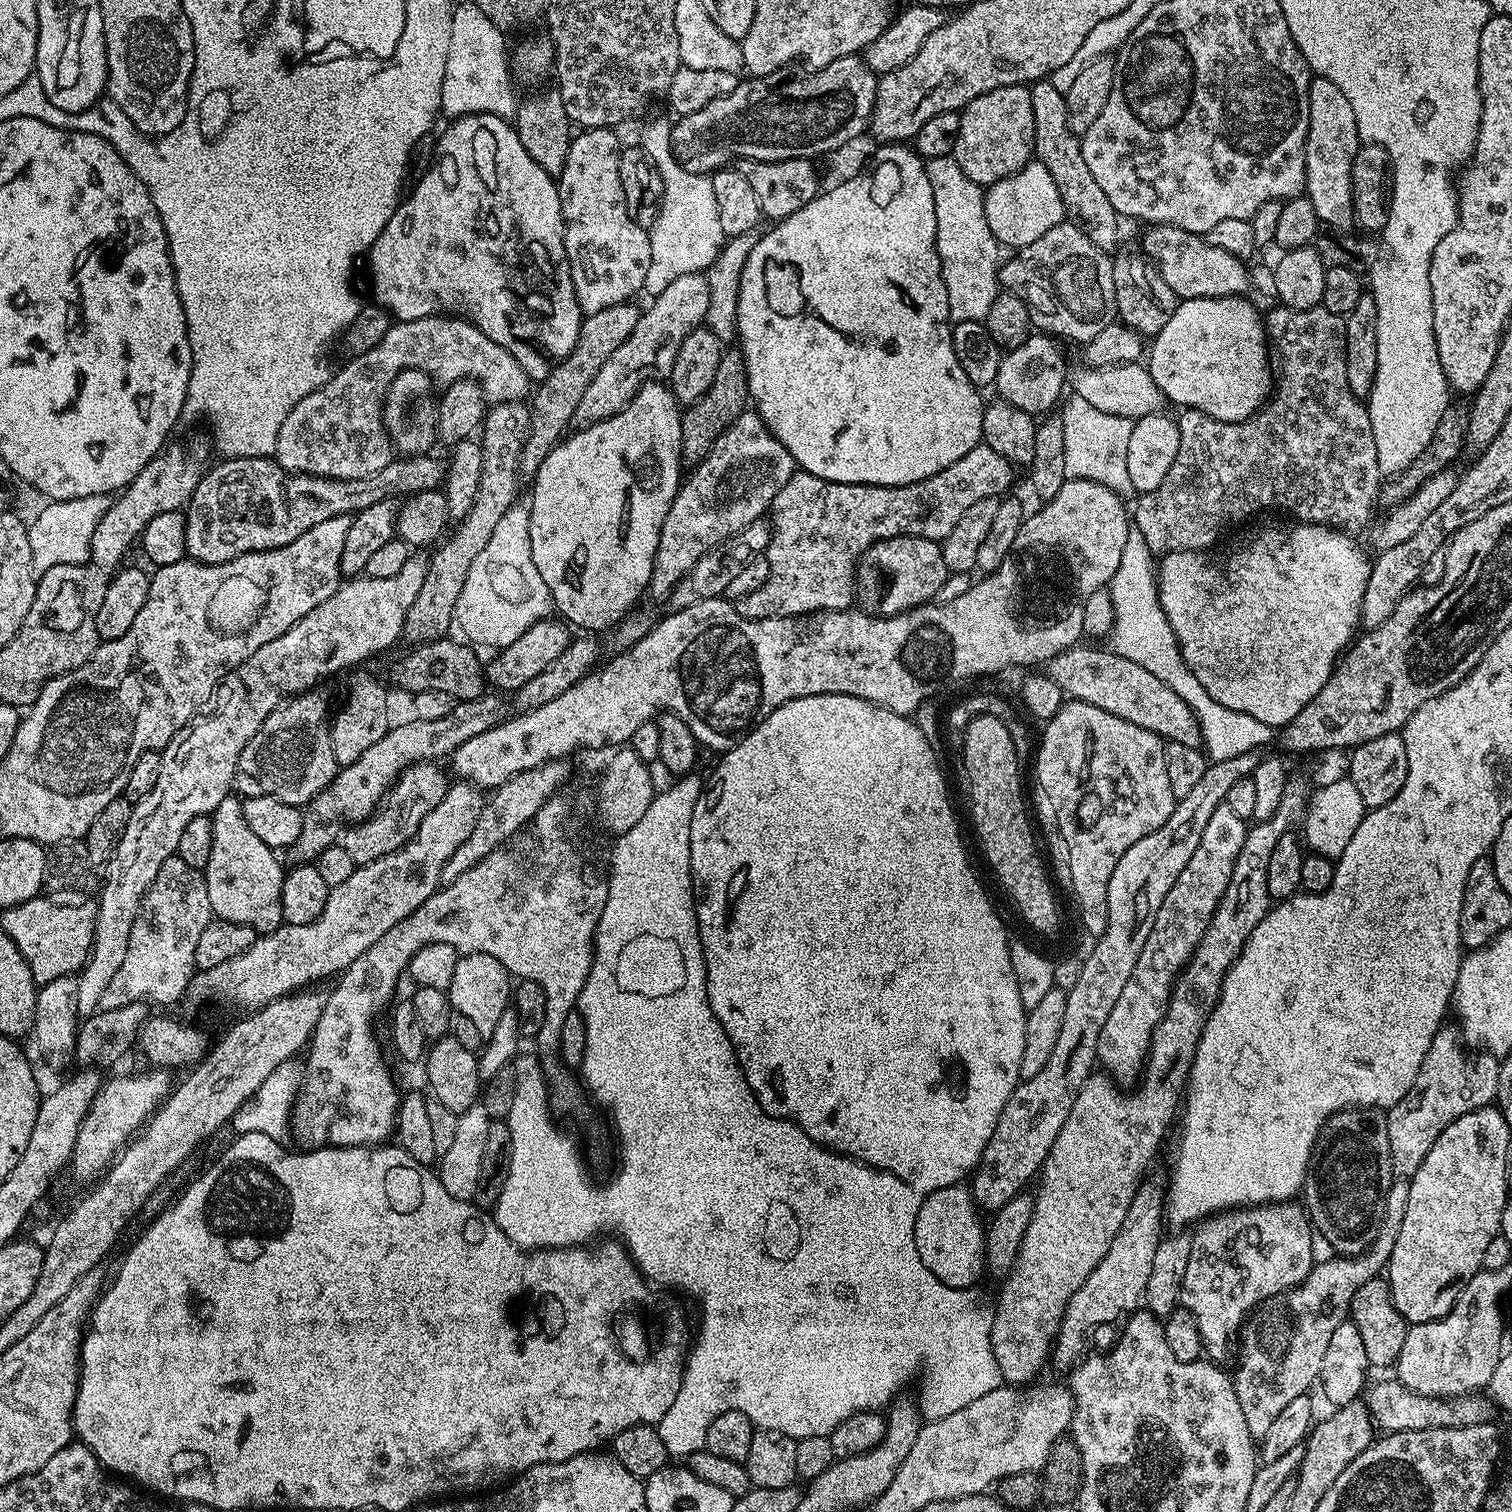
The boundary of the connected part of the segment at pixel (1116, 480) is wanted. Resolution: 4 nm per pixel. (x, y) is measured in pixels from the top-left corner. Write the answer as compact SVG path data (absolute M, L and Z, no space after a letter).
M1069 395L1063 401L1064 433L1066 434L1066 474L1069 480L1098 482L1114 490L1121 498L1133 495L1130 474L1126 471L1126 449L1130 443L1133 421L1118 414L1102 414L1090 406L1086 398Z

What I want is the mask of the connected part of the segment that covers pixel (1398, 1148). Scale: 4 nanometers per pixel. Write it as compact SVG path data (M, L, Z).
M1441 1026L1434 1034L1434 1042L1430 1042L1430 1050L1426 1050L1426 1058L1422 1058L1422 1066L1418 1069L1418 1078L1414 1078L1414 1086L1410 1086L1406 1098L1402 1098L1402 1102L1387 1109L1392 1181L1384 1211L1384 1222L1376 1243L1360 1256L1337 1255L1335 1260L1327 1260L1321 1264L1313 1263L1310 1274L1302 1283L1288 1292L1281 1292L1279 1296L1264 1301L1262 1307L1255 1313L1254 1319L1243 1329L1244 1341L1240 1344L1240 1361L1237 1362L1236 1372L1234 1371L1232 1376L1232 1385L1238 1394L1238 1403L1242 1405L1242 1414L1246 1418L1246 1426L1253 1438L1262 1438L1266 1430L1270 1430L1274 1418L1282 1414L1288 1403L1294 1402L1296 1396L1305 1395L1309 1391L1307 1388L1311 1384L1313 1387L1319 1381L1322 1358L1326 1358L1326 1346L1330 1346L1334 1330L1338 1330L1340 1323L1349 1319L1352 1299L1354 1294L1358 1294L1358 1286L1377 1279L1385 1271L1390 1254L1394 1250L1396 1231L1398 1226L1402 1226L1402 1214L1406 1214L1406 1198L1410 1198L1410 1182L1414 1174L1418 1174L1418 1166L1426 1162L1430 1146L1438 1142L1438 1134L1442 1134L1442 1130L1446 1130L1450 1122L1462 1118L1462 1114L1470 1114L1470 1110L1487 1108L1496 1099L1500 1060L1491 1052L1473 1050L1466 1046L1459 1031L1455 1027L1448 1027Z

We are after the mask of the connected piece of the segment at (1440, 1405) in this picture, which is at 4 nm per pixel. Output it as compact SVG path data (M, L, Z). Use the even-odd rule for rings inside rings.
M1395 1378L1380 1380L1376 1385L1374 1384L1367 1389L1366 1403L1373 1425L1377 1429L1384 1428L1380 1430L1385 1433L1409 1432L1410 1430L1422 1430L1423 1428L1461 1428L1462 1426L1487 1424L1490 1420L1487 1404L1489 1401L1480 1394L1469 1394L1455 1398L1427 1397L1411 1392L1406 1385L1401 1384Z

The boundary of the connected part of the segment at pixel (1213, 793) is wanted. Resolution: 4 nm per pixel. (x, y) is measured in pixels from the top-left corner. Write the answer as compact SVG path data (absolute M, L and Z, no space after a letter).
M1260 748L1250 750L1246 754L1238 754L1238 758L1213 760L1208 765L1206 774L1190 790L1190 794L1179 797L1176 809L1154 830L1154 834L1146 834L1146 838L1138 838L1134 846L1118 858L1118 866L1114 866L1114 874L1110 874L1110 886L1106 886L1106 918L1108 925L1101 936L1095 937L1092 953L1083 957L1082 974L1078 974L1078 982L1066 992L1066 1011L1062 1014L1062 1026L1058 1029L1058 1039L1050 1058L1038 1074L1029 1080L1021 1080L1010 1094L1006 1106L1002 1106L1002 1114L998 1114L998 1126L994 1126L994 1134L990 1134L990 1142L986 1142L986 1150L982 1150L982 1158L976 1163L974 1175L971 1177L970 1191L972 1200L981 1213L991 1214L1002 1210L1010 1198L1014 1198L1029 1187L1028 1179L1035 1177L1044 1167L1050 1154L1050 1146L1054 1146L1054 1138L1058 1138L1058 1130L1070 1118L1070 1106L1074 1106L1074 1098L1078 1098L1078 1090L1094 1074L1098 1061L1096 1047L1098 1034L1102 1034L1102 1026L1106 1026L1106 1018L1110 1018L1110 1010L1118 1003L1122 989L1130 974L1134 974L1134 966L1138 966L1138 958L1142 954L1142 946L1146 946L1146 938L1150 938L1150 930L1154 930L1154 918L1158 910L1162 910L1162 902L1166 902L1166 894L1170 894L1170 886L1178 882L1178 874L1186 870L1186 862L1194 858L1194 850L1198 850L1198 842L1202 842L1202 834L1206 830L1206 822L1210 822L1210 814L1218 810L1220 804L1228 799L1230 786L1238 782L1238 778L1252 775L1262 759Z

